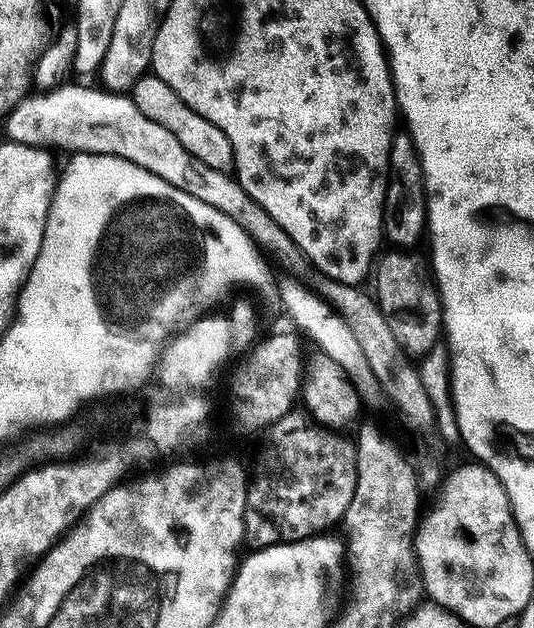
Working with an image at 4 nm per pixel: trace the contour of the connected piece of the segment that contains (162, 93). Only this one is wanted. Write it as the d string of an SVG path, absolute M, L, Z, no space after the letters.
M144 74L144 82L133 83L130 90L132 94L131 105L146 119L154 121L162 127L168 128L183 148L190 154L193 161L198 161L208 170L223 170L228 166L232 157L230 142L225 133L217 125L211 124L204 116L197 114L196 110L190 109L172 88L160 77L153 74Z

